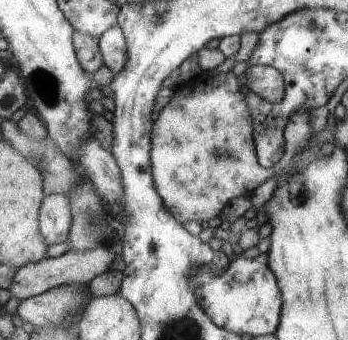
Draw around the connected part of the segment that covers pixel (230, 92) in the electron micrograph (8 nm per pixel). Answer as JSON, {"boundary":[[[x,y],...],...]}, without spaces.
{"boundary":[[[233,70],[221,72],[212,78],[201,76],[193,81],[193,86],[187,84],[181,87],[175,91],[169,104],[159,111],[159,116],[152,127],[151,139],[152,178],[155,180],[156,190],[164,200],[167,211],[180,223],[207,222],[207,220],[217,218],[219,212],[233,198],[251,197],[253,190],[259,184],[263,184],[267,178],[270,180],[275,174],[289,166],[293,158],[314,135],[311,127],[312,108],[304,105],[300,111],[293,112],[289,120],[286,120],[283,157],[275,166],[265,168],[259,164],[257,154],[255,154],[253,118],[245,102],[244,90]]]}

